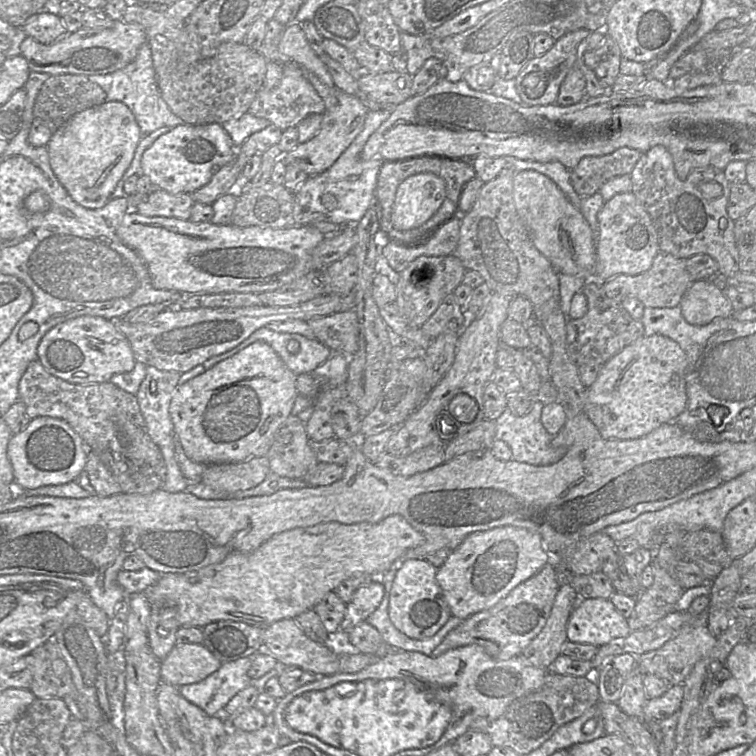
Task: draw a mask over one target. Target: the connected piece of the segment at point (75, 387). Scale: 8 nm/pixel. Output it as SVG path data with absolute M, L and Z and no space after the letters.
M35 359L28 365L19 382L19 401L25 403L31 419L48 416L66 421L79 434L87 449L94 452L125 494L150 494L161 489L166 477L166 464L159 447L151 440L146 429L133 423L119 404L119 390L111 381L92 384L74 384L48 373Z

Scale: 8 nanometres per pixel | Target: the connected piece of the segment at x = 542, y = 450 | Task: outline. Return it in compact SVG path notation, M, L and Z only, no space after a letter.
M534 399L529 413L524 416L514 416L506 408L495 420L495 439L504 441L511 450L512 460L531 465L551 465L561 460L567 452L564 447L552 447L553 435L549 434L541 422L541 413L545 404Z

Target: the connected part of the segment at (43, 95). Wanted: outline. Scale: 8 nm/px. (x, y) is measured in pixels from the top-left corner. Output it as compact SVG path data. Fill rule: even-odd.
M60 74L53 75L47 79L42 85L33 108L33 117L40 119L43 124L51 131L53 134L59 127L66 123L75 114L107 101L105 91L96 83L91 82L88 76L78 75L78 74Z

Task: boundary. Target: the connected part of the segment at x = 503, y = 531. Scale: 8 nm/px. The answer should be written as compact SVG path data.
M496 527L467 536L437 568L436 581L451 615L465 620L492 608L517 586L536 575L552 561L552 557L537 533L520 527Z

